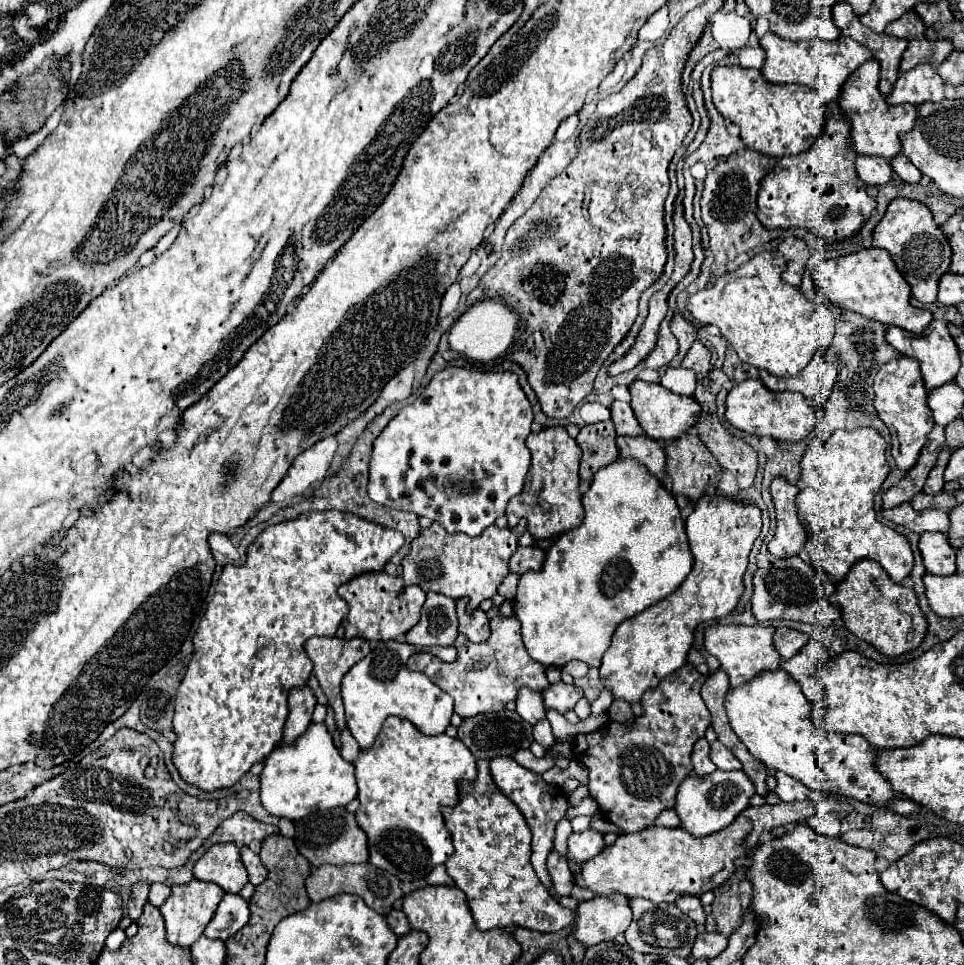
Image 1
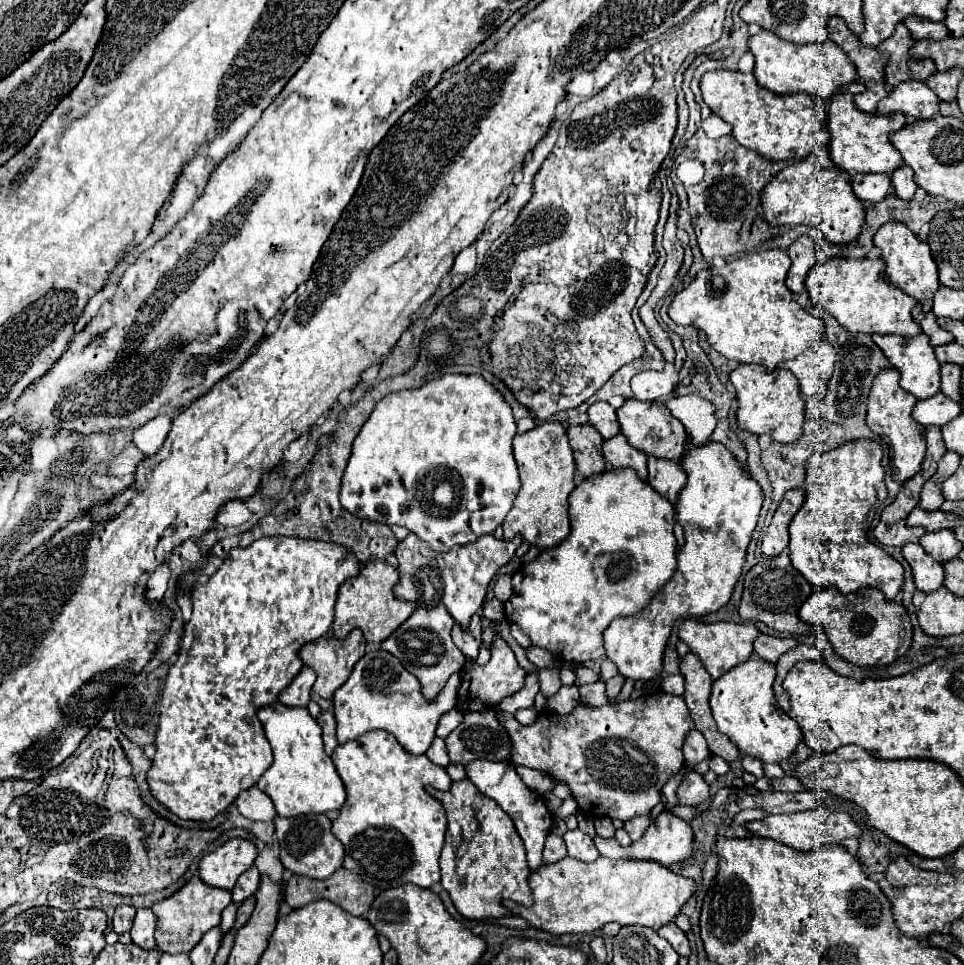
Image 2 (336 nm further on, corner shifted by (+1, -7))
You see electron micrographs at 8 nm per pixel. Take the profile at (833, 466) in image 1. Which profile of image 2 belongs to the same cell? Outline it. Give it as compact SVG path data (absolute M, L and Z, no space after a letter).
M872 439L848 441L846 445L840 445L838 449L832 449L832 451L820 453L820 455L812 455L812 457L808 459L808 471L806 471L806 485L808 485L808 491L806 491L804 505L800 507L800 511L794 515L794 519L792 519L792 523L790 523L790 545L788 545L788 549L790 549L790 559L792 559L794 569L798 569L798 571L810 581L812 586L817 588L838 587L838 591L840 591L842 595L854 593L854 591L858 591L858 589L862 589L862 587L878 587L878 589L884 591L884 595L886 595L888 601L892 601L892 599L896 597L896 593L900 591L900 587L902 587L902 583L904 583L904 567L902 567L894 557L890 557L880 545L868 541L868 535L866 535L869 529L866 528L868 513L870 513L870 507L872 507L872 505L876 503L876 499L878 499L876 487L884 481L884 467L880 465L880 461L882 461L882 447L880 447L876 441L872 441Z

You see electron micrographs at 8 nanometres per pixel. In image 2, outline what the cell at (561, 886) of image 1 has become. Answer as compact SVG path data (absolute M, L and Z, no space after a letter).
M550 833L548 839L546 839L546 845L544 845L544 863L550 865L554 861L560 861L566 857L566 845L564 845L564 839L556 833Z

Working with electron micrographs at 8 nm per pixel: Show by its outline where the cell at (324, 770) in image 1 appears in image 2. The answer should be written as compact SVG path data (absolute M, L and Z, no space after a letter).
M274 703L262 707L258 717L264 725L266 737L274 751L272 767L258 779L258 787L270 795L276 813L280 817L296 817L308 813L328 813L334 809L342 809L346 803L344 783L330 759L324 751L322 729L316 719L308 713L308 709L300 707L284 707L282 703Z

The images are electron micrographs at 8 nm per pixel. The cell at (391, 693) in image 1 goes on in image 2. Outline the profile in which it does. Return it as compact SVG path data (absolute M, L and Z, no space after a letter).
M378 649L366 653L352 669L348 681L334 693L334 717L338 723L338 741L346 743L372 729L384 729L396 735L396 739L414 755L426 753L436 737L438 719L448 713L456 703L456 689L460 675L450 675L448 683L436 695L434 701L426 701L422 695L420 681L404 669L404 665L388 651Z

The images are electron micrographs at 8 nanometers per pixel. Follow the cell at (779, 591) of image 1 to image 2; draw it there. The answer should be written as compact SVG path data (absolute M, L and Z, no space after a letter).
M780 553L778 557L766 559L766 563L754 565L746 575L748 577L744 581L742 603L738 609L744 621L762 621L776 631L788 631L796 635L810 633L810 625L800 621L798 609L814 591L812 591L812 585L792 567L788 553Z

